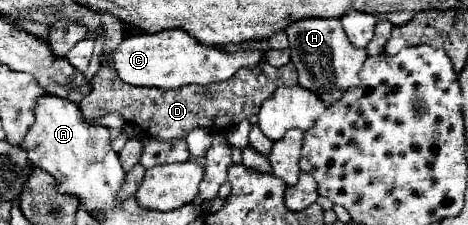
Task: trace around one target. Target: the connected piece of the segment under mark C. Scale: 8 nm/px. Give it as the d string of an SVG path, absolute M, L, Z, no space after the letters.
M165 30L155 34L135 32L111 52L111 62L125 84L153 88L181 88L187 84L213 84L229 80L241 68L255 68L263 62L261 50L227 52L217 46L205 46L185 30Z

